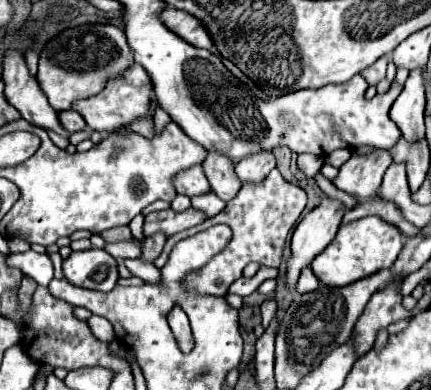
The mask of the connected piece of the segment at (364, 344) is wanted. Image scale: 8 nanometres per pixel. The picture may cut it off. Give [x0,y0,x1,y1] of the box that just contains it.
[353,282,411,356]

